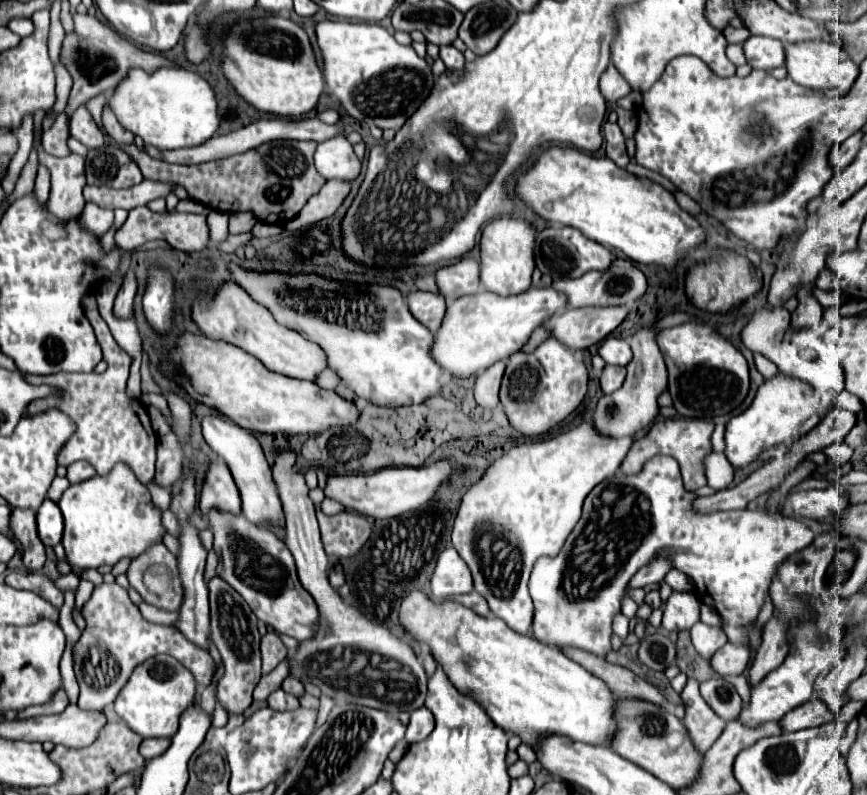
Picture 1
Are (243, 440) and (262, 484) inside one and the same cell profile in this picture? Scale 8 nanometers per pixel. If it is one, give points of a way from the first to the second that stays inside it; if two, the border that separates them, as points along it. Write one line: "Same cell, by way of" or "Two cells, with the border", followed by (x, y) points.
Same cell, by way of (255, 462)

